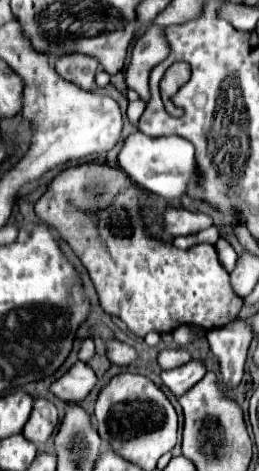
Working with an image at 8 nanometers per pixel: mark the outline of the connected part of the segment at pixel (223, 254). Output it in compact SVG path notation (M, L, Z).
M220 237L218 243L216 243L216 251L218 251L218 259L220 259L222 267L224 267L228 273L232 273L234 267L236 267L236 261L238 261L238 255L236 255L234 247L232 247L226 239Z

